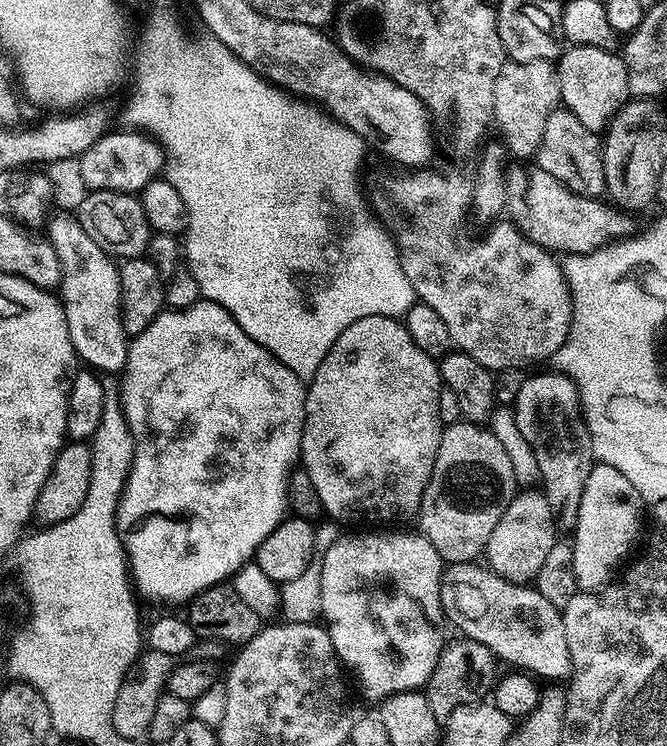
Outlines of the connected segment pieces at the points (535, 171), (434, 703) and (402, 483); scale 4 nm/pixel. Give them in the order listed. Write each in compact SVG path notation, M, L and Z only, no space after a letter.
M532 166L529 172L524 168L517 170L516 181L513 184L511 181L506 196L506 212L512 215L509 216L511 223L526 239L553 254L577 256L593 252L633 231L633 217L627 211L603 199L571 192L565 184L558 182L558 178L546 174L539 166Z
M456 638L453 644L452 641L445 643L426 685L430 710L438 718L446 718L458 706L481 703L491 693L492 686L498 679L496 667L496 655L486 646L482 646L482 642Z
M371 316L358 318L330 346L326 358L318 366L318 370L306 384L306 406L304 407L304 433L300 443L300 460L303 471L310 474L310 482L314 482L314 490L318 490L318 498L322 498L325 513L333 521L356 526L400 526L403 520L415 521L420 514L420 503L428 485L430 474L434 470L434 458L438 454L438 442L442 425L438 414L438 398L442 381L440 379L440 366L433 357L428 356L410 338L407 323L401 322L394 316Z

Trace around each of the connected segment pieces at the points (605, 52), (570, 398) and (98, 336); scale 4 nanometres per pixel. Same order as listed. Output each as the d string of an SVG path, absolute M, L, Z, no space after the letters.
M574 44L561 51L560 59L555 61L554 67L560 83L560 104L567 108L570 114L574 114L574 118L578 118L578 122L582 122L586 130L603 133L630 99L626 82L626 62L619 51Z
M559 370L544 372L541 376L532 376L520 384L516 392L516 413L514 419L522 438L532 448L534 458L540 471L539 483L546 502L550 502L550 514L554 518L557 529L575 529L578 522L578 506L582 506L582 490L586 486L586 478L590 474L594 457L592 455L592 439L580 410L580 395L571 379Z
M60 212L57 216L49 215L46 220L46 239L51 244L54 254L58 254L60 263L60 283L58 285L58 299L64 306L66 326L70 330L70 342L74 342L74 350L81 361L84 360L89 369L102 374L120 374L124 371L126 354L128 353L129 337L124 334L124 327L120 321L120 269L113 257L107 256L82 230L75 215Z

